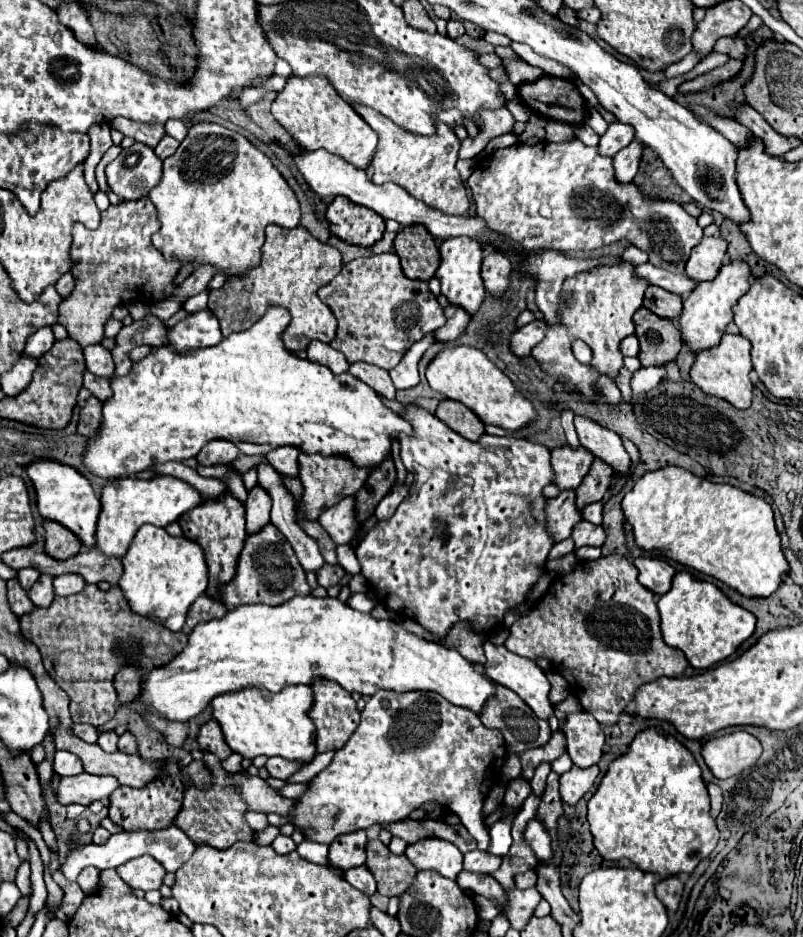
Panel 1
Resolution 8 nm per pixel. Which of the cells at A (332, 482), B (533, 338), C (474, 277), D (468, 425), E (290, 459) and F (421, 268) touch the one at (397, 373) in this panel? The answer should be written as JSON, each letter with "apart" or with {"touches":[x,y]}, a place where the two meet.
{"A":"apart","B":"apart","C":"apart","D":"apart","E":"apart","F":"apart"}

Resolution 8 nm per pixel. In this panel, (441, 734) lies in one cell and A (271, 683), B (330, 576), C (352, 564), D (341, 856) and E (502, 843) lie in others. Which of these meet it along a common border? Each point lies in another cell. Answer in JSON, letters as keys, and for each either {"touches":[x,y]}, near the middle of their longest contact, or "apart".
{"A":{"touches":[430,691]},"B":"apart","C":"apart","D":{"touches":[346,834]},"E":{"touches":[490,840]}}

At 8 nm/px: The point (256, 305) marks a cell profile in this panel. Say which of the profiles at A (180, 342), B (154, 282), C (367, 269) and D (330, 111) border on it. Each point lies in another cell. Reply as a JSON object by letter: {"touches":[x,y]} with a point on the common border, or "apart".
{"A":{"touches":[217,321]},"B":"apart","C":{"touches":[327,305]},"D":"apart"}

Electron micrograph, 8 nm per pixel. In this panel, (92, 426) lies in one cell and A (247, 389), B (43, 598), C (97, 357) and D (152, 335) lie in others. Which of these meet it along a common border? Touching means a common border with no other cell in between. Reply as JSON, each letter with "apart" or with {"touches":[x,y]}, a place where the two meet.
{"A":{"touches":[100,422]},"B":"apart","C":"apart","D":"apart"}

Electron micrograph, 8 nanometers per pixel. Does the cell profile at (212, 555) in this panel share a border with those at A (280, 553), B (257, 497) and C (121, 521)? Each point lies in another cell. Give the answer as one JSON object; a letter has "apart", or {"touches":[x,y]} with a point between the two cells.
{"A":{"touches":[235,570]},"B":{"touches":[244,521]},"C":{"touches":[191,509]}}

